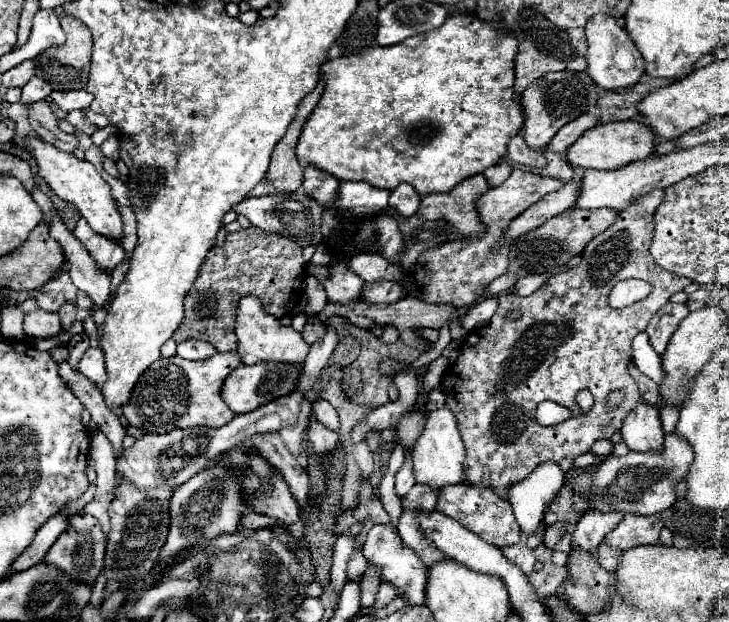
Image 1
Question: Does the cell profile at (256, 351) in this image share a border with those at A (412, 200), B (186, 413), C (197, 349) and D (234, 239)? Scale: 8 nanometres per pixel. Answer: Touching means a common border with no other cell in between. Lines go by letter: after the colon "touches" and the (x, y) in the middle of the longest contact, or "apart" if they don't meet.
A: apart
B: touches (240, 356)
C: apart
D: touches (236, 313)

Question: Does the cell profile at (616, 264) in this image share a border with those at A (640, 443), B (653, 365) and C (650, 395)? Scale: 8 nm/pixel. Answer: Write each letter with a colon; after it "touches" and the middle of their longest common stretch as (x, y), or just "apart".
A: touches (627, 413)
B: touches (631, 344)
C: touches (634, 380)

